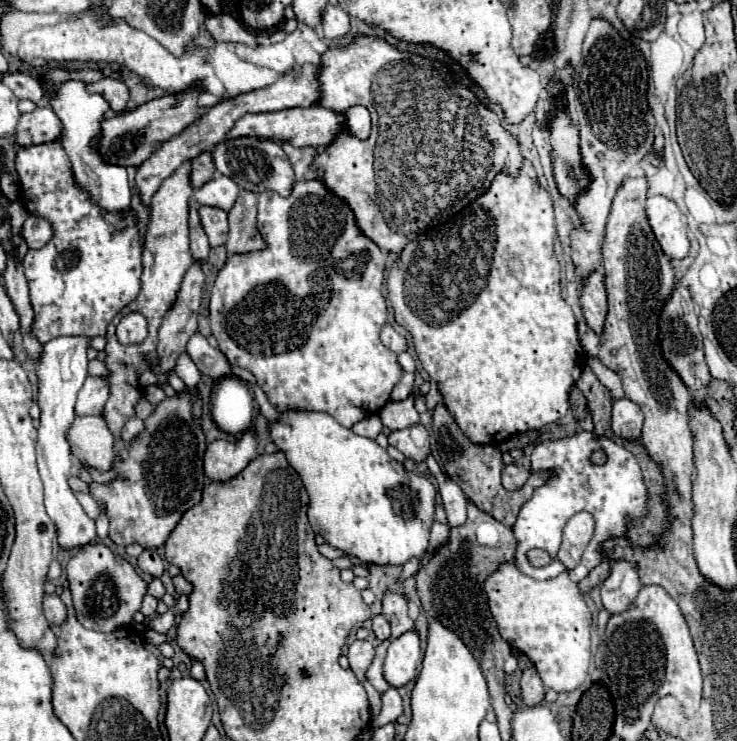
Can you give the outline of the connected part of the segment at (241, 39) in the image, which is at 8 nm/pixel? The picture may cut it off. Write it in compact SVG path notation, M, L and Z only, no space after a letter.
M207 15L205 25L217 41L235 41L249 47L257 47L257 37L243 29L231 15Z

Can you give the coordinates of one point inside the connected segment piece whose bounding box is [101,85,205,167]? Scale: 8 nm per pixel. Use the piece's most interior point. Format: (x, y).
(130, 137)

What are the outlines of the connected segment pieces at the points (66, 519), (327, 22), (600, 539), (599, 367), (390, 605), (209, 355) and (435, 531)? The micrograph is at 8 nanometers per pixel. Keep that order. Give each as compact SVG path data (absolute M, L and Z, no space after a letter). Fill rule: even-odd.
M57 337L43 345L41 359L37 361L37 377L39 377L39 407L41 407L41 425L39 437L35 445L37 453L37 469L45 485L45 507L47 515L53 519L57 527L57 537L61 547L81 547L93 543L97 539L95 521L83 511L77 501L73 489L67 479L71 473L71 445L67 441L67 431L75 419L75 399L81 383L87 377L87 347L89 337Z
M329 5L325 15L323 15L323 23L321 23L325 39L341 39L341 37L345 37L349 33L349 29L351 29L349 19L351 17L349 17L347 11L343 11L341 7Z
M579 431L575 435L555 439L555 441L543 441L535 445L531 453L531 469L533 471L549 471L547 481L533 491L533 497L521 507L517 515L517 523L513 525L513 533L517 537L517 553L515 553L515 565L521 573L545 581L553 579L559 573L565 571L565 566L557 559L557 552L562 539L562 531L566 523L579 511L589 511L595 519L595 535L581 559L581 563L571 571L571 579L577 583L583 577L589 575L597 563L601 563L605 551L601 545L607 539L625 537L629 531L629 523L633 519L643 519L647 515L647 485L643 481L641 467L631 451L627 451L621 443L599 437L593 431ZM595 449L603 449L607 453L605 465L593 465L589 461L591 453ZM529 549L545 549L552 557L552 561L545 567L531 567L527 561Z
M589 359L587 361L589 367L593 367L593 373L601 379L601 383L605 383L605 387L609 387L609 391L613 393L613 399L621 399L623 395L623 387L621 387L621 379L615 371L611 371L609 367L605 367L599 359Z
M387 591L383 597L383 617L391 625L391 637L389 641L397 639L405 631L413 627L413 621L407 615L407 599L401 593L391 593Z
M195 333L189 339L187 351L189 351L193 363L197 363L197 367L201 367L203 375L207 375L211 379L221 379L225 375L231 375L231 367L229 367L225 355L219 349L213 349L201 333Z
M435 521L435 523L431 525L431 541L429 541L429 547L431 547L431 549L437 549L437 547L445 545L447 539L449 539L449 525Z

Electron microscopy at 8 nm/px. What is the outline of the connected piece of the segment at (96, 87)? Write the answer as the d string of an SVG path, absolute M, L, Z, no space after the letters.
M105 77L97 83L93 83L93 91L101 91L101 95L105 95L105 99L109 99L109 105L113 111L123 111L127 107L129 89L121 79Z

